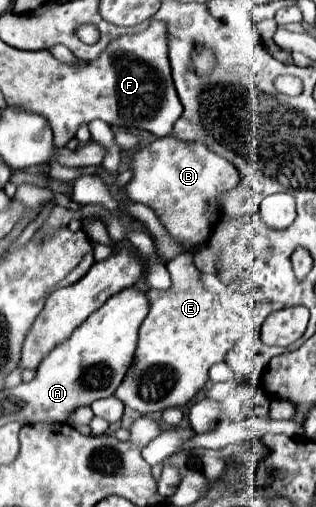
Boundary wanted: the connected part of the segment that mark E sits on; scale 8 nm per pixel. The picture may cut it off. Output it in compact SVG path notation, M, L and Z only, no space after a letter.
M183 252L183 254L179 254L179 256L177 256L177 258L173 258L173 260L171 260L171 262L167 262L167 270L169 270L169 274L171 274L171 280L173 280L173 288L171 288L171 290L149 290L149 292L147 292L147 296L149 296L149 300L151 300L151 310L149 310L149 314L147 314L147 318L145 318L145 320L143 320L143 324L141 324L141 330L139 330L139 346L137 346L137 352L135 352L135 360L133 360L133 364L131 364L131 368L129 368L129 370L127 370L127 374L125 374L125 378L123 378L123 382L121 382L121 386L119 386L119 388L117 388L117 392L115 392L115 396L117 396L117 398L119 398L119 400L121 400L121 402L123 402L123 404L125 404L125 406L129 406L129 408L133 408L133 410L137 410L137 412L139 412L139 414L151 414L151 412L159 412L159 410L167 410L167 408L173 408L173 406L183 406L183 404L187 404L187 402L189 402L189 400L191 400L191 398L193 398L193 396L195 396L195 394L197 394L197 392L199 392L199 390L201 390L201 388L203 388L203 386L205 386L205 382L207 382L207 380L209 380L209 368L211 368L211 366L213 366L213 364L217 364L217 362L223 362L223 360L225 360L225 354L227 354L227 352L229 352L229 350L231 350L231 348L233 348L233 344L235 344L235 342L239 342L239 340L243 340L243 338L245 338L245 340L247 340L247 342L245 342L245 344L247 344L247 346L246 346L246 347L245 347L245 348L247 348L247 354L248 354L248 353L251 353L251 354L253 354L253 350L259 350L259 348L253 348L253 346L251 346L251 342L261 342L261 340L260 340L260 330L259 330L259 340L253 340L253 336L255 336L255 334L251 334L251 332L249 332L249 324L247 324L247 318L249 318L249 314L257 314L257 308L259 308L259 307L248 307L248 310L249 310L249 312L252 312L252 313L246 313L246 307L226 307L226 306L224 306L224 305L221 305L221 302L219 302L219 296L217 296L217 294L215 294L215 292L211 292L211 290L207 290L207 288L205 288L205 286L203 286L203 282L201 282L201 272L199 272L199 270L197 270L197 268L195 268L195 264L193 264L193 254L191 254L191 252Z

